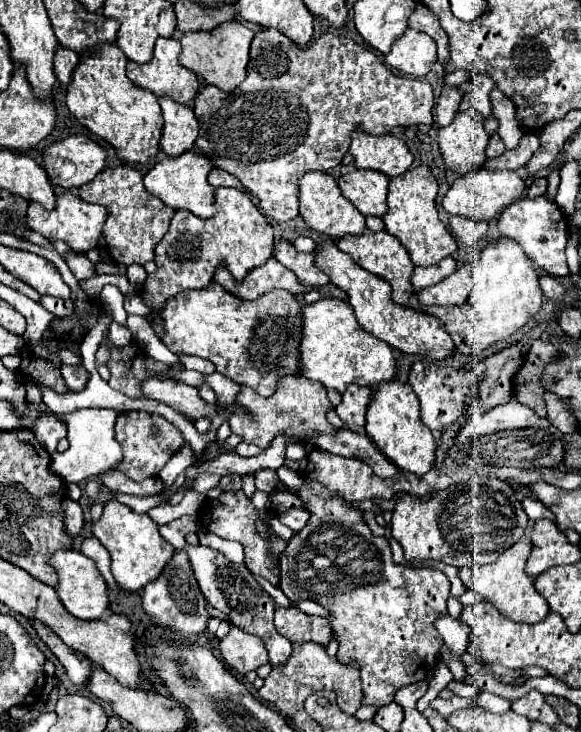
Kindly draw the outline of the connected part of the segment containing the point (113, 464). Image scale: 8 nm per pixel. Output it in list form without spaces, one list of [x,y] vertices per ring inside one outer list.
[[[78,409],[70,415],[58,415],[68,425],[70,447],[64,453],[52,455],[52,469],[64,477],[68,483],[80,483],[98,477],[106,471],[120,471],[122,447],[114,439],[114,423],[118,413],[112,409]]]

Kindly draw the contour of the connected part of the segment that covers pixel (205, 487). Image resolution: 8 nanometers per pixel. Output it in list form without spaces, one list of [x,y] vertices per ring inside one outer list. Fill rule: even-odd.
[[[204,471],[204,473],[200,473],[198,477],[196,477],[196,481],[194,481],[194,485],[192,485],[192,489],[194,491],[198,491],[198,493],[202,493],[202,495],[206,495],[210,489],[214,489],[214,487],[218,487],[220,485],[220,475],[216,475],[216,473],[210,473],[210,471]]]

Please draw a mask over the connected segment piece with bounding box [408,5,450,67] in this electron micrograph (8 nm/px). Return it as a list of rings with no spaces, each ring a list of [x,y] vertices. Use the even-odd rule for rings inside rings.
[[[416,5],[416,11],[412,13],[412,17],[410,17],[408,23],[410,23],[412,29],[424,31],[432,39],[436,39],[436,45],[438,45],[438,63],[442,67],[446,67],[448,61],[450,61],[450,45],[448,45],[448,35],[440,27],[438,17],[426,5]]]

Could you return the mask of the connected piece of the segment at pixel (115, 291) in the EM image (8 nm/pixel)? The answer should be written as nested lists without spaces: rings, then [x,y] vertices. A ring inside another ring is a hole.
[[[104,285],[100,299],[104,303],[104,309],[114,317],[114,321],[118,323],[126,323],[126,311],[124,311],[124,295],[120,293],[120,289],[116,285]]]

